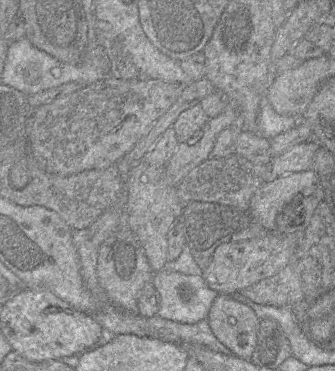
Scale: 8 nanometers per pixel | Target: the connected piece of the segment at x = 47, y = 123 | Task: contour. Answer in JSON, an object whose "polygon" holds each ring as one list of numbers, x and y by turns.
{"polygon":[[109,78,33,110,26,123,31,154,47,173,70,176,115,165,173,105,184,85,156,79]]}

